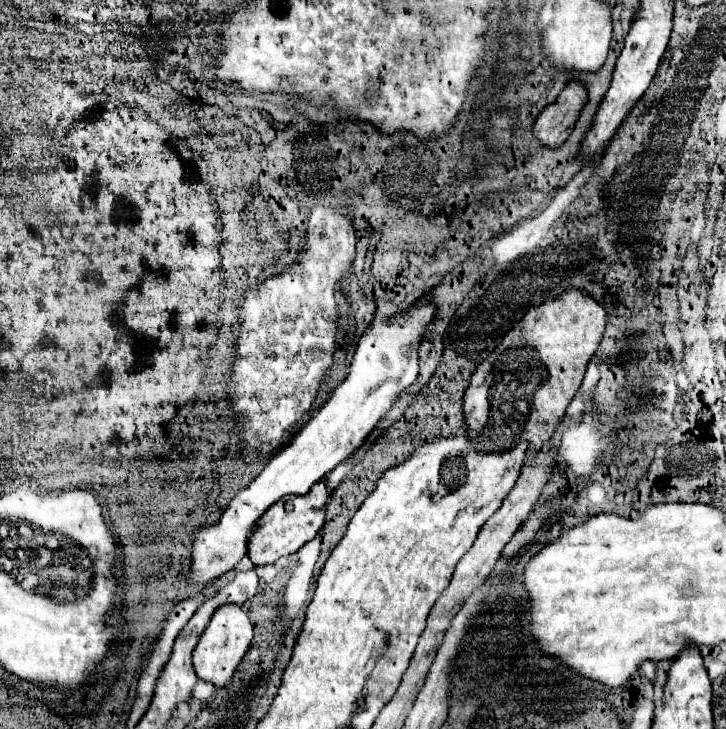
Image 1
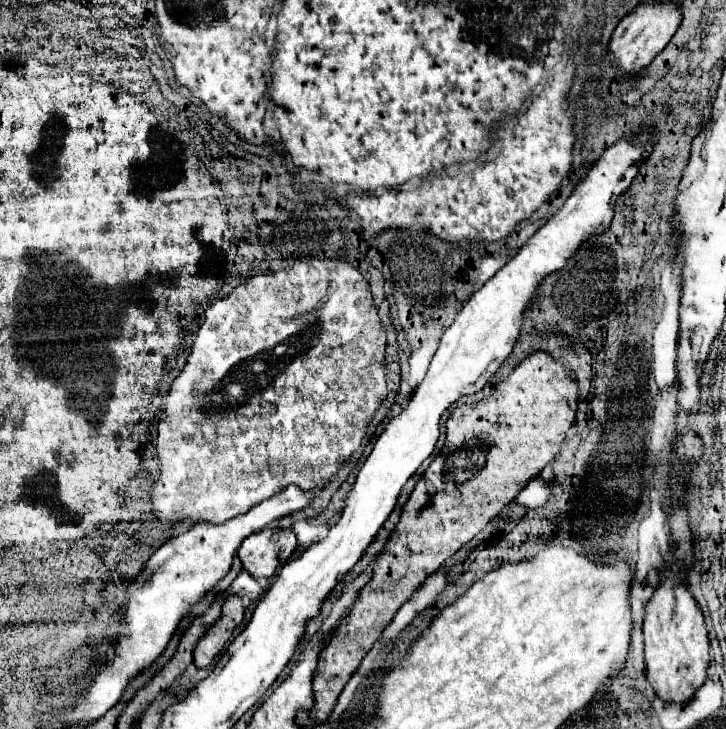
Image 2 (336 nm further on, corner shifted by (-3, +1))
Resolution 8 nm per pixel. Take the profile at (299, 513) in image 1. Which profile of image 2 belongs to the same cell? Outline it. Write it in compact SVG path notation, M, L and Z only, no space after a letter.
M265 527L243 539L237 555L255 579L269 579L297 549L297 537L291 529Z

